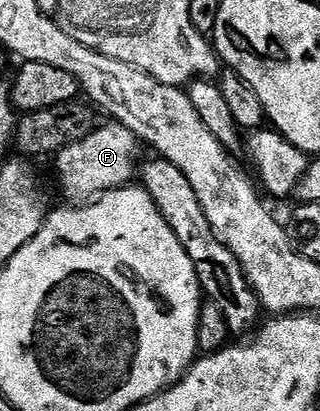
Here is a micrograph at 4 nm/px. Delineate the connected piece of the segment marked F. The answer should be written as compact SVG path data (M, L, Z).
M110 123L111 125L100 124L85 139L65 147L60 153L54 154L55 177L59 180L59 189L63 192L64 202L87 203L98 198L111 189L121 189L132 184L131 176L135 173L135 160L139 157L141 142L133 131L129 131L124 125Z

